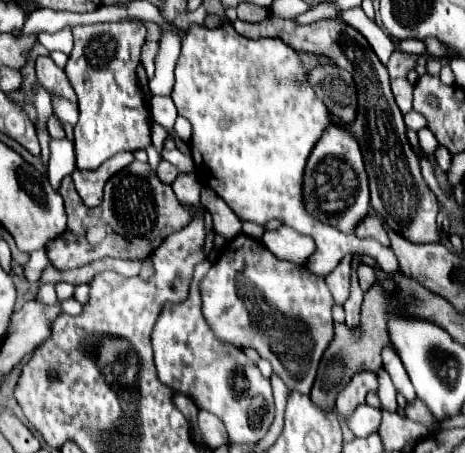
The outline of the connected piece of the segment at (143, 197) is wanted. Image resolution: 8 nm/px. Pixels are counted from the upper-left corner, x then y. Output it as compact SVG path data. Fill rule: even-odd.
M137 160L131 162L127 168L123 168L121 172L117 172L113 178L109 178L105 186L105 198L99 208L87 208L81 202L69 176L61 180L59 194L65 200L65 212L69 218L67 232L47 246L47 256L59 270L79 268L107 256L109 258L125 256L129 260L149 258L151 252L169 234L183 228L183 224L187 224L189 220L189 212L175 200L171 186L163 184L149 164L141 164Z

